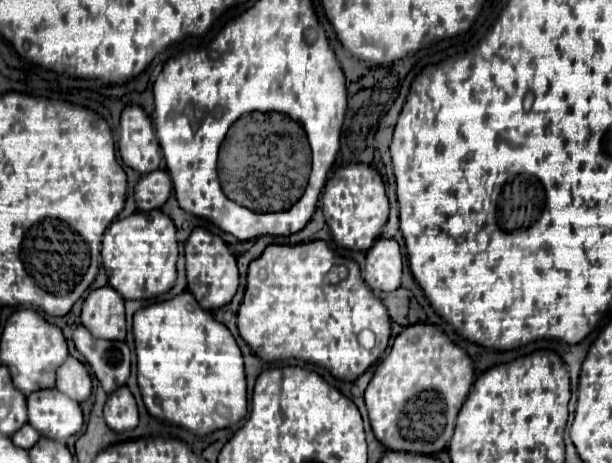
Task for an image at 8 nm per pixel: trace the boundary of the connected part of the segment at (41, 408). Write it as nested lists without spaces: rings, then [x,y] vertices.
[[[57,388],[37,390],[29,394],[27,406],[29,424],[45,438],[65,442],[83,426],[83,414],[79,404],[71,398],[65,398],[65,394],[61,394]]]

